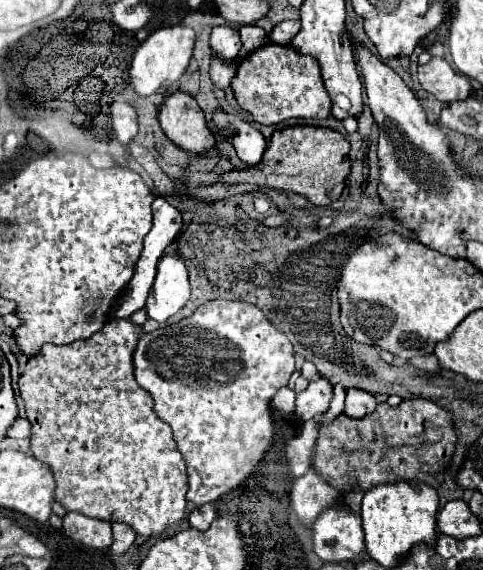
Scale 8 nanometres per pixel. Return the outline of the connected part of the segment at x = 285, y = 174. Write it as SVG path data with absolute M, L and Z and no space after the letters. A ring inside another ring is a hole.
M287 127L275 131L267 151L263 153L257 171L229 171L221 175L225 183L253 183L257 187L273 187L279 191L291 191L303 195L313 205L329 205L337 201L345 189L345 181L351 173L349 141L333 131L321 127Z

